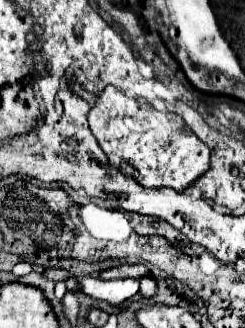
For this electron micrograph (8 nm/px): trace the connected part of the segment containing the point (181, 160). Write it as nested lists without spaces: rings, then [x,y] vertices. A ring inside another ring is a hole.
[[[106,86],[102,90],[94,108],[88,114],[88,124],[92,134],[98,138],[98,144],[106,152],[110,164],[146,188],[168,186],[174,190],[184,190],[210,168],[210,148],[192,130],[186,130],[186,122],[182,116],[174,112],[158,112],[150,104],[142,104],[134,98],[128,98],[122,90],[114,86]]]

